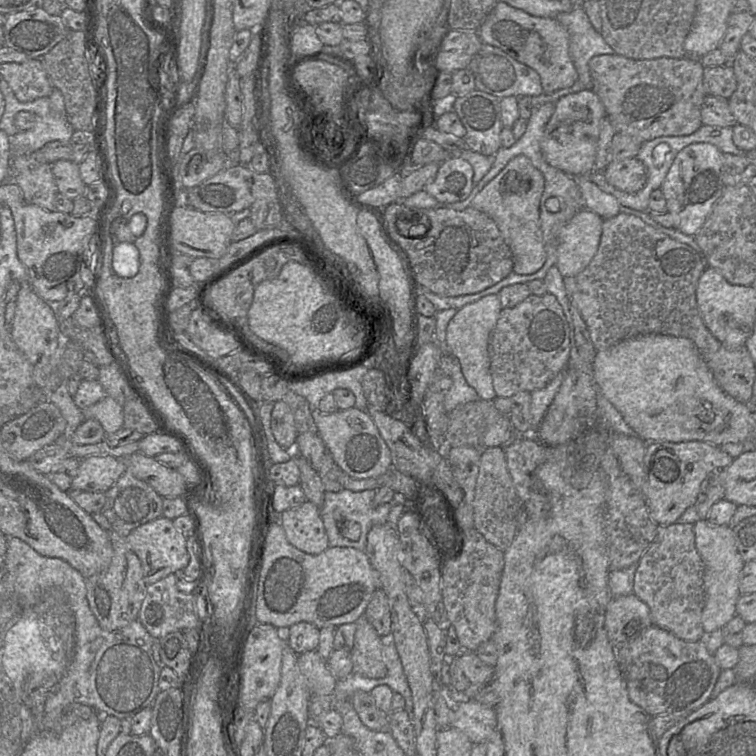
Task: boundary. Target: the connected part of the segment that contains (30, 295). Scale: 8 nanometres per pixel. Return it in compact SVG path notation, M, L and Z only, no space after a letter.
M26 278L16 298L16 311L10 326L12 339L35 366L42 358L49 357L59 344L59 322L50 303L39 297Z

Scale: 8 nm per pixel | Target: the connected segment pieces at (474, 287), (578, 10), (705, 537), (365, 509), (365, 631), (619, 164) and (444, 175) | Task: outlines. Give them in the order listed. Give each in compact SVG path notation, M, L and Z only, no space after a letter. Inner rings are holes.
M394 202L382 208L383 223L393 241L405 256L414 283L445 297L457 297L481 292L513 272L512 252L492 218L469 206L464 210L451 208L408 208L402 202Z
M578 1L574 2L570 11L559 13L555 18L568 31L569 54L578 72L578 79L568 88L532 96L530 101L532 109L546 102L555 104L559 98L569 93L591 89L590 59L600 54L615 54L601 34L592 26Z
M707 520L694 524L695 546L704 566L705 605L701 622L705 632L721 630L736 614L736 603L741 596L739 592L740 574L745 561L739 554L732 528L729 525L717 526Z
M343 489L340 492L325 491L321 517L328 536L329 547L348 547L358 550L366 549L367 537L371 528L375 525L385 524L388 514L393 509L390 503L372 507L375 494L376 490L350 491ZM344 522L357 522L360 525L361 534L357 540L348 540L341 535L341 528Z
M365 617L356 622L354 642L351 647L353 672L366 678L379 679L387 675L383 662L382 637Z
M636 157L614 160L603 171L606 181L627 193L634 193L647 182L647 169Z
M459 156L451 157L440 164L435 177L424 190L438 202L452 204L466 199L473 187L473 167Z

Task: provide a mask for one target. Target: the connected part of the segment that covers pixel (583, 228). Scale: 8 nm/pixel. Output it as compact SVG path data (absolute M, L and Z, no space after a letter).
M584 208L559 230L556 267L564 278L578 275L590 264L599 248L603 222L599 214Z

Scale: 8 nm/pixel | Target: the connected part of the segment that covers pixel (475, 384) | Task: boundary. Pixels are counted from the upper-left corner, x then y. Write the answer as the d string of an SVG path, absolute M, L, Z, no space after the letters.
M498 294L488 295L458 310L447 327L447 349L458 360L467 384L476 391L479 400L493 401L497 397L492 383L489 342L502 310Z

